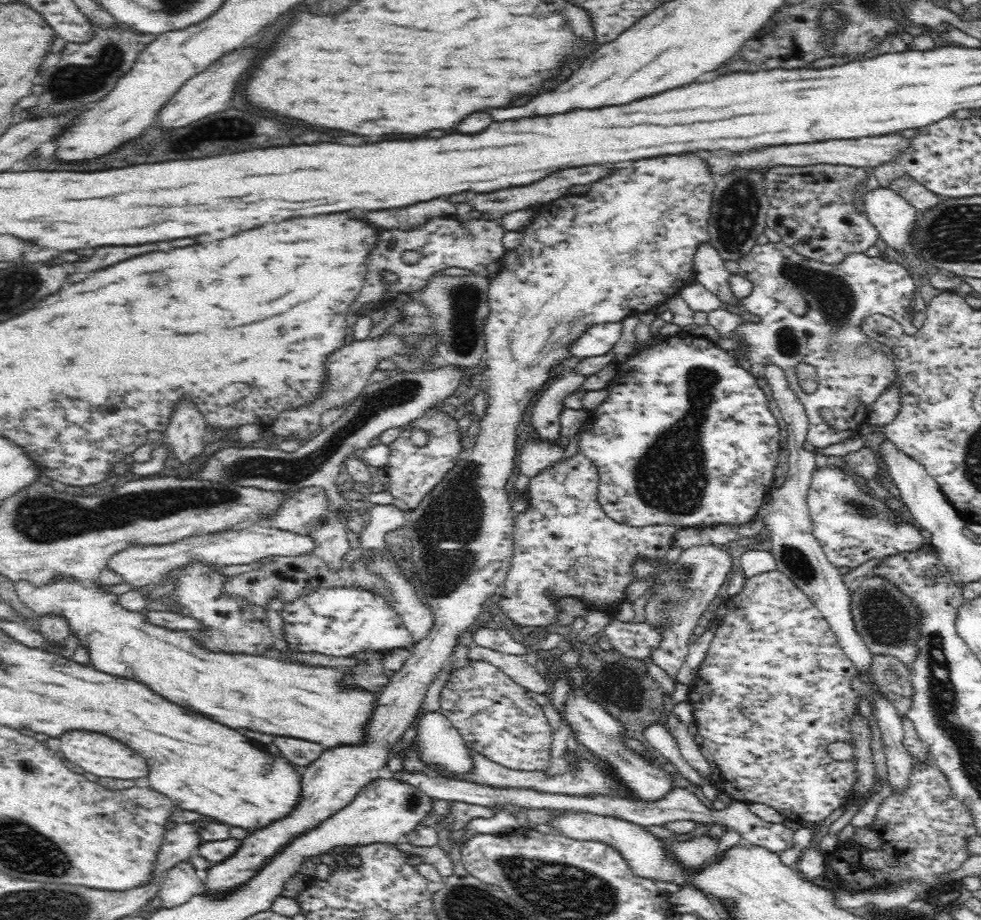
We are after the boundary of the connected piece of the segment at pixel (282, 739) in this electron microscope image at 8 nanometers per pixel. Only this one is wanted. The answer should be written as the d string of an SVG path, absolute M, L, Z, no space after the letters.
M283 734L272 735L271 751L281 752L282 756L289 760L293 765L299 767L310 764L322 750L322 742L314 742L305 738L296 738L295 736L284 736Z

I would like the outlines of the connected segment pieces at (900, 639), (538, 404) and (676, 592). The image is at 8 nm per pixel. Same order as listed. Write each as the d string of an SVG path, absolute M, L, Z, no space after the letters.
M878 566L870 574L864 574L852 582L843 582L843 586L849 591L848 611L854 631L866 649L873 655L894 657L902 665L910 667L919 653L917 642L922 638L921 606L904 593L900 585L882 577Z
M572 369L560 374L558 378L552 378L550 381L546 380L544 386L534 392L534 396L526 406L523 418L518 424L532 426L535 435L539 434L544 440L554 442L554 440L561 439L558 412L561 413L564 407L563 400L565 397L581 387L586 378L586 374Z
M703 537L700 542L684 548L677 562L668 567L656 582L655 593L658 594L646 603L645 616L648 623L660 625L663 634L657 647L662 650L653 650L650 660L660 665L673 678L676 668L682 664L690 630L698 624L701 619L698 616L707 610L710 601L718 596L719 589L727 585L732 572L732 559L724 546L709 542Z

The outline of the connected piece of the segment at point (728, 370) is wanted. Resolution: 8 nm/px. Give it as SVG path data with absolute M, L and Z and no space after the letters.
M678 334L671 337L660 338L654 345L650 345L634 353L628 360L624 362L615 363L616 375L611 380L608 385L609 393L608 398L597 406L594 409L592 415L591 427L581 433L580 439L577 442L580 445L580 448L583 450L583 453L594 461L594 464L597 466L599 474L599 482L597 486L597 499L600 503L600 506L606 511L606 514L610 518L614 518L616 522L626 522L628 524L633 524L634 526L642 526L642 524L656 524L656 522L664 523L670 522L675 524L677 527L688 527L688 526L710 526L710 524L742 524L746 520L754 517L754 512L756 512L756 506L760 504L760 498L762 494L770 488L773 484L773 467L775 466L775 461L777 460L778 453L778 422L776 421L776 414L770 405L770 400L767 396L766 388L762 387L758 380L754 379L752 375L746 372L744 365L741 365L740 356L735 352L726 352L723 351L719 346L714 344L712 341L708 340L706 337L697 337L691 334Z

